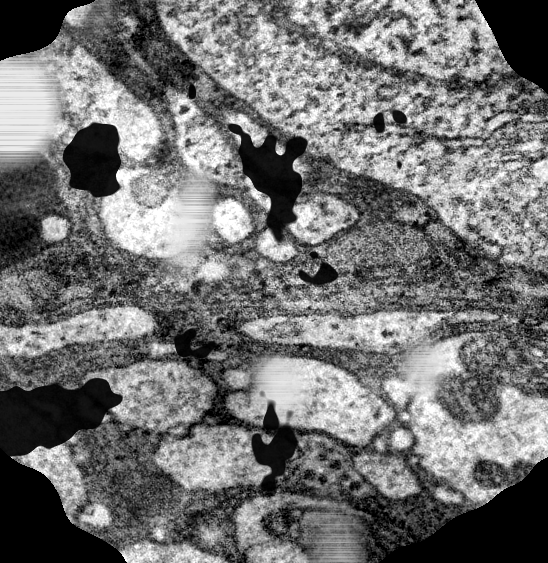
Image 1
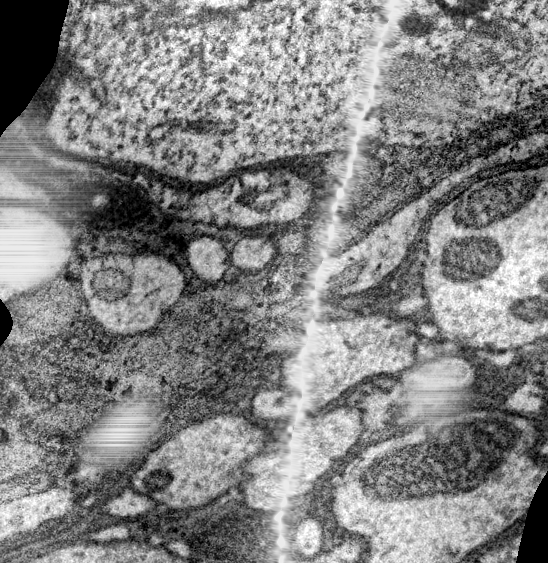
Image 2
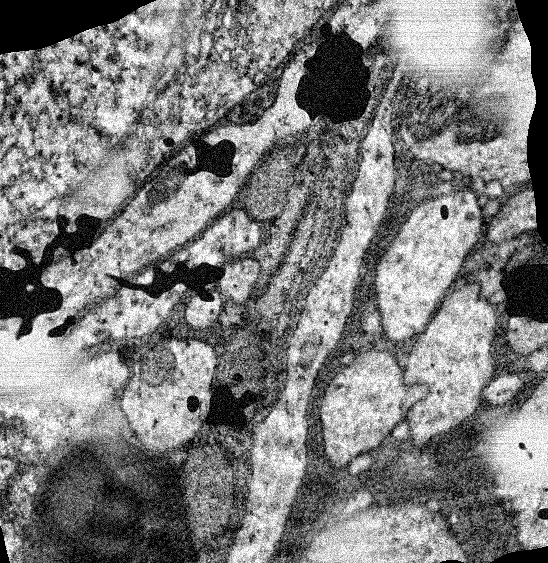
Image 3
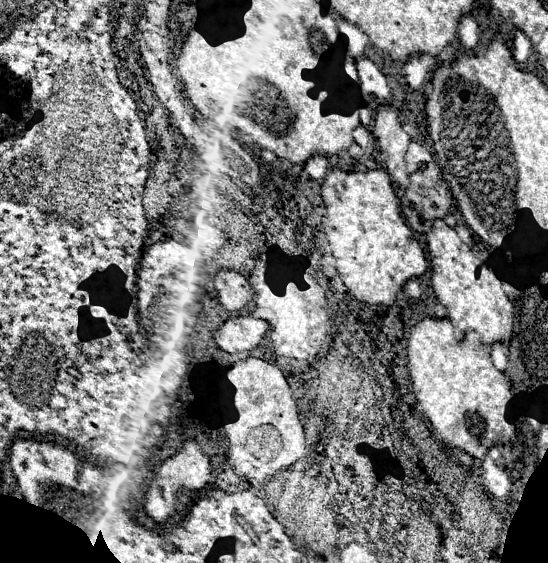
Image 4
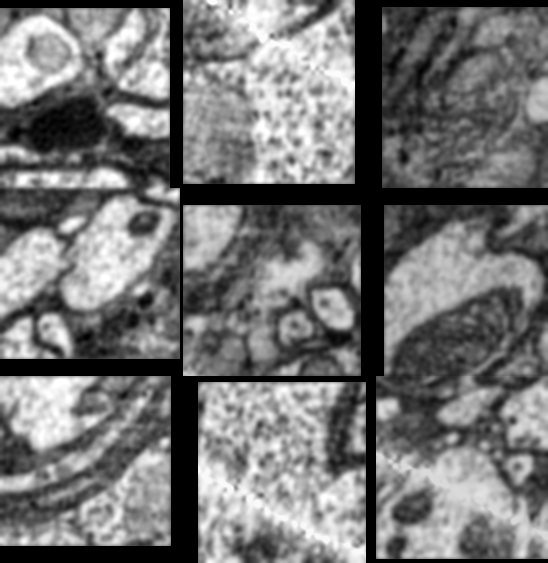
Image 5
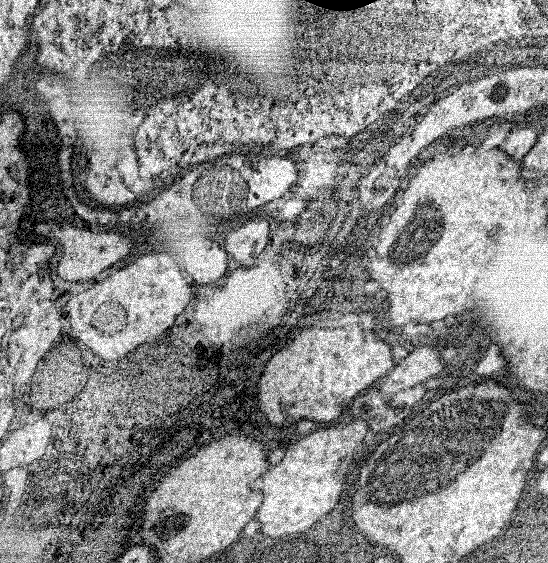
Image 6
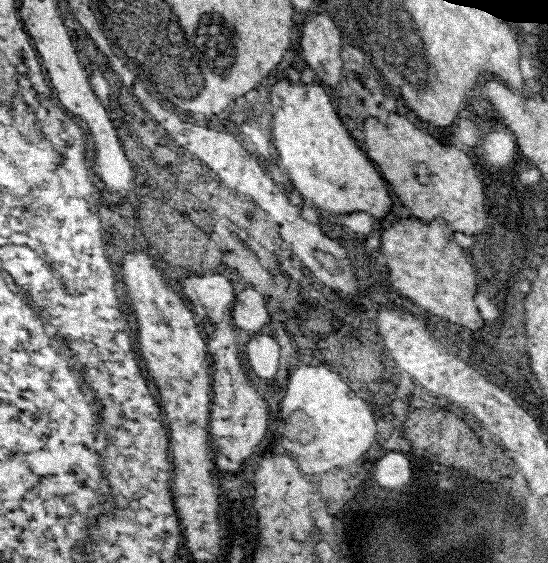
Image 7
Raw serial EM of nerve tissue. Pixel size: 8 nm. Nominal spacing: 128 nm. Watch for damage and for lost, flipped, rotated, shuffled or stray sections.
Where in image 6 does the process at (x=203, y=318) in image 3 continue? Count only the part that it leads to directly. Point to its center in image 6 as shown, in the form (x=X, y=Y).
(x=203, y=259)

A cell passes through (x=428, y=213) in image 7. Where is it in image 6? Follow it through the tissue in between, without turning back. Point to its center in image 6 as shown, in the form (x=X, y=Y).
(x=309, y=482)

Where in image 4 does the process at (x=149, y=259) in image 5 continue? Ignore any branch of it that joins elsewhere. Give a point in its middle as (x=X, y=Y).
(x=469, y=400)

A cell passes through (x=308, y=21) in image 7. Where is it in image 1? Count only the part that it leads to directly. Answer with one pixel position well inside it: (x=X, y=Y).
(x=388, y=474)

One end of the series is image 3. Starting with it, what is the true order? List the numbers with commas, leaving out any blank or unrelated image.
3, 7, 1, 2, 5, 4, 6

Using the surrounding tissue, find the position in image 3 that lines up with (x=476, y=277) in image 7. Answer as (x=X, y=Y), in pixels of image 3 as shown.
(x=362, y=463)

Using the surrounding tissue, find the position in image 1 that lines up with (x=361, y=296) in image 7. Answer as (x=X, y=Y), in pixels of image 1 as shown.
(x=202, y=332)

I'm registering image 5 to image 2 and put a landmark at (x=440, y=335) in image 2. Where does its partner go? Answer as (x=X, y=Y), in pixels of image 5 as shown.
(x=467, y=459)

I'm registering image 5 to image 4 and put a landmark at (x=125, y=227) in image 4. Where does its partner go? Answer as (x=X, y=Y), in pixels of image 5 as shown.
(x=258, y=60)

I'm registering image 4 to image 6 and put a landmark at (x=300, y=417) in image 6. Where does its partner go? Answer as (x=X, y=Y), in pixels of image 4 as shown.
(x=414, y=291)

